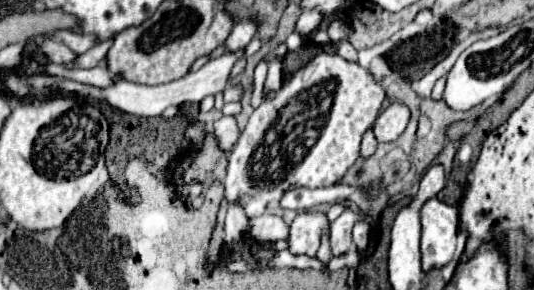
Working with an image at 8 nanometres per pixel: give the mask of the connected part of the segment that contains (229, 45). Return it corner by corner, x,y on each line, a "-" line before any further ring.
247,19
247,21
235,23
233,29
231,29
231,35
227,37
227,41
223,45
225,53
227,51
239,51
239,49
243,49
251,41
251,37
255,33
257,33
257,21
255,19

